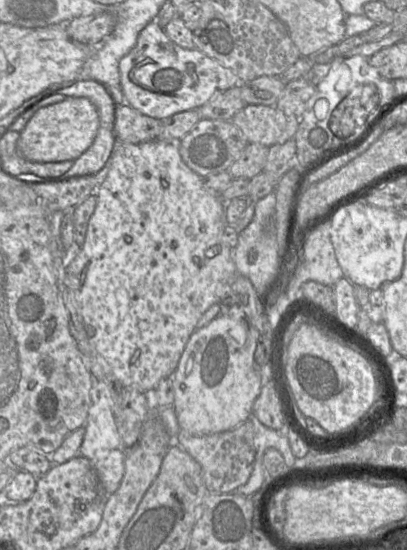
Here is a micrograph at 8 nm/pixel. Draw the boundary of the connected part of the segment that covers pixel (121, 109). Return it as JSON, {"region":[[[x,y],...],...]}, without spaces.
{"region":[[[127,103],[116,104],[114,132],[117,142],[140,143],[159,139],[162,120],[146,116]]]}

